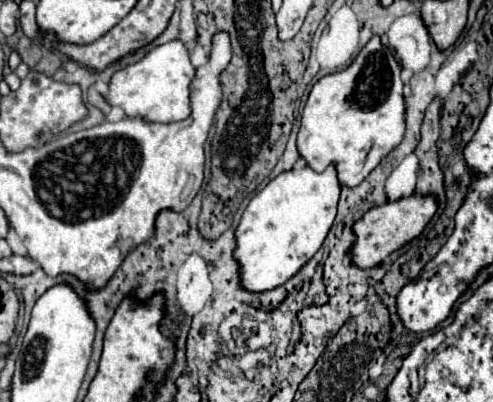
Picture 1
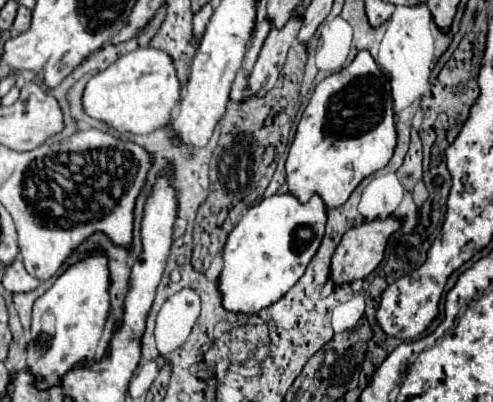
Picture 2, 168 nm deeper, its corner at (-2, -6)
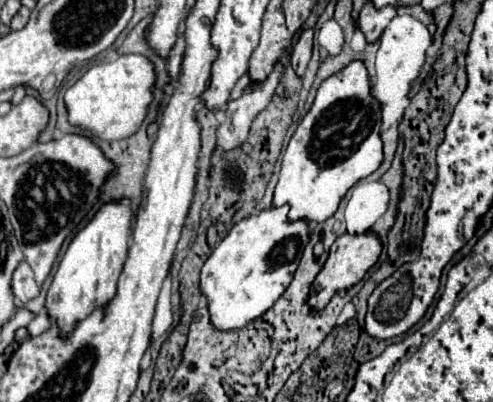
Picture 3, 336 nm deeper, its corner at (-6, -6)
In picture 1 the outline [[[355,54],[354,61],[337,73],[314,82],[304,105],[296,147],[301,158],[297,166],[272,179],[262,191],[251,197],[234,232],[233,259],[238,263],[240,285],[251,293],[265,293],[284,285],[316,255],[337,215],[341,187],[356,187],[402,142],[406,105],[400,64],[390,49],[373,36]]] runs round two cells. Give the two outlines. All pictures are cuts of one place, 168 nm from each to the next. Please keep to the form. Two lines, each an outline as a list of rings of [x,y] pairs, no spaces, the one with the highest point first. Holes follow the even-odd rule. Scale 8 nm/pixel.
[[[378,36],[363,46],[348,67],[314,82],[296,139],[302,162],[317,173],[328,166],[335,167],[341,187],[360,185],[405,135],[406,105],[400,64]]]
[[[302,161],[289,171],[272,179],[262,191],[251,197],[234,232],[233,259],[238,263],[240,285],[251,293],[265,293],[284,285],[316,255],[323,245],[337,215],[341,186],[335,167],[328,166],[322,173],[309,169]]]

